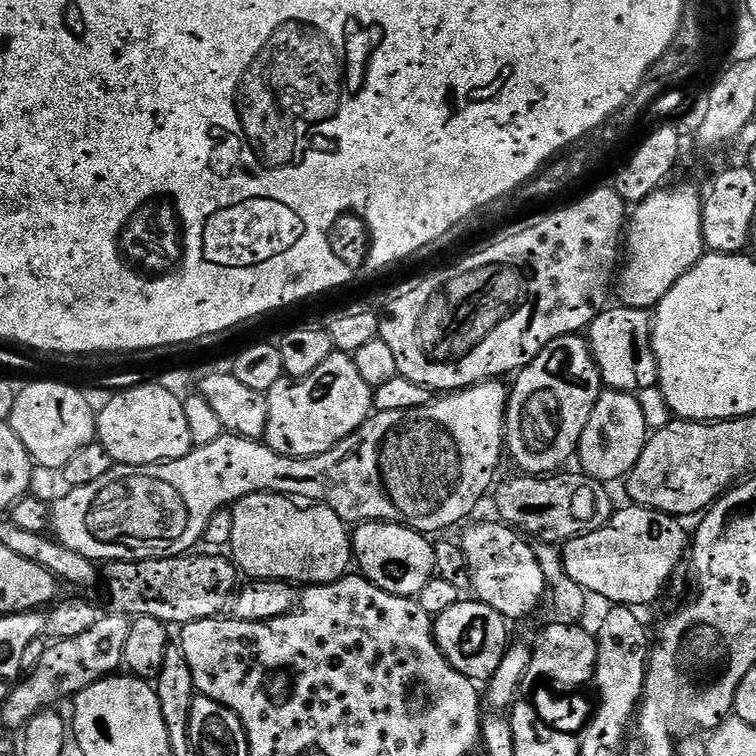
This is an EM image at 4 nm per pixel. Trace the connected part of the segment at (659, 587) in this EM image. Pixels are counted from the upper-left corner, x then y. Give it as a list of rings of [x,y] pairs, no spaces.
[[[627,506],[621,510],[613,511],[612,517],[593,532],[586,532],[583,536],[575,536],[573,540],[563,541],[562,559],[566,574],[578,582],[584,591],[593,597],[601,596],[609,600],[612,606],[627,606],[633,610],[639,609],[639,604],[652,604],[664,592],[664,587],[672,580],[680,559],[685,559],[690,548],[689,533],[684,533],[684,528],[679,519],[668,516],[665,512],[655,512],[649,508]]]

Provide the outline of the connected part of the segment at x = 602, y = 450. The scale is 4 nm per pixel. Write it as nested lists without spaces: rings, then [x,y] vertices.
[[[601,391],[590,414],[590,422],[586,422],[586,430],[582,430],[580,439],[578,461],[580,460],[581,466],[584,467],[583,475],[597,482],[623,481],[638,462],[649,435],[642,407],[633,393]]]

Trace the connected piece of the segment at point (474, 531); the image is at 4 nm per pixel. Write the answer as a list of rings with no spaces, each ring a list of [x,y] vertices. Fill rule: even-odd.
[[[503,522],[495,523],[469,523],[467,525],[469,528],[464,532],[462,547],[464,553],[468,556],[468,574],[472,578],[471,591],[474,593],[475,599],[481,600],[482,603],[494,610],[498,610],[498,614],[502,614],[505,620],[509,622],[524,620],[543,600],[545,603],[546,585],[542,574],[542,566],[534,558],[532,544],[517,529],[509,528]]]

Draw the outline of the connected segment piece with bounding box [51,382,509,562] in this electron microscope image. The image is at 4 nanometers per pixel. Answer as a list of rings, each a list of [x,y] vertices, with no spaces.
[[[485,382],[482,384],[474,384],[470,388],[456,390],[451,394],[441,395],[438,398],[440,400],[436,401],[435,399],[433,402],[421,408],[394,410],[393,412],[376,412],[369,416],[368,421],[354,434],[350,434],[345,440],[338,442],[333,448],[317,456],[306,456],[303,458],[283,456],[274,450],[270,450],[268,445],[261,441],[247,440],[241,436],[225,434],[219,436],[210,446],[202,446],[201,448],[193,447],[192,452],[186,454],[186,458],[178,458],[167,464],[121,464],[119,466],[114,466],[110,470],[110,474],[105,474],[103,478],[98,478],[98,482],[90,482],[90,486],[72,488],[66,494],[66,498],[62,498],[57,504],[51,505],[51,531],[54,533],[55,539],[59,540],[62,546],[66,546],[70,550],[78,550],[86,558],[90,558],[97,562],[103,562],[103,560],[108,560],[107,562],[170,560],[174,556],[183,556],[191,553],[193,549],[195,549],[192,547],[194,547],[196,543],[199,545],[201,541],[203,541],[206,526],[210,522],[210,518],[214,518],[214,514],[218,509],[228,508],[235,504],[236,501],[241,500],[243,496],[249,496],[255,492],[274,492],[277,496],[299,498],[301,501],[315,502],[317,505],[334,510],[352,526],[359,526],[365,522],[383,522],[385,524],[404,524],[407,528],[415,530],[415,532],[423,532],[425,534],[440,532],[443,528],[454,527],[459,520],[465,519],[464,521],[467,521],[469,519],[467,516],[479,506],[480,499],[482,499],[487,492],[489,495],[490,489],[497,479],[495,476],[496,467],[500,464],[500,452],[502,456],[506,448],[504,421],[508,410],[509,394],[509,389],[507,387],[503,388],[500,384],[503,383]]]

